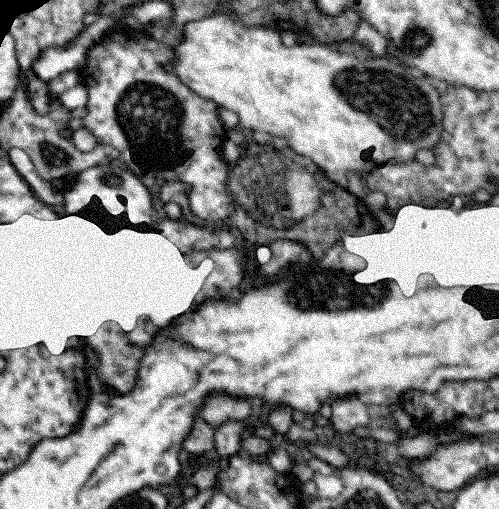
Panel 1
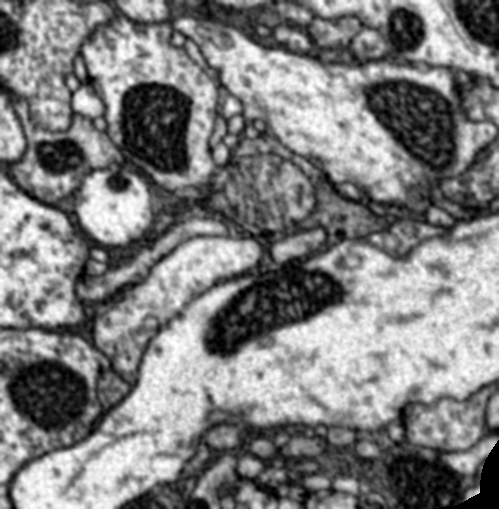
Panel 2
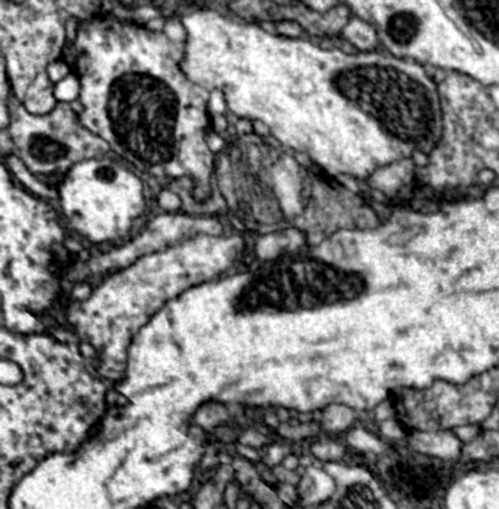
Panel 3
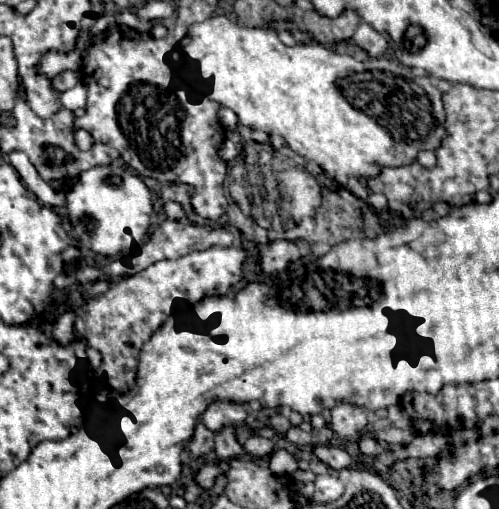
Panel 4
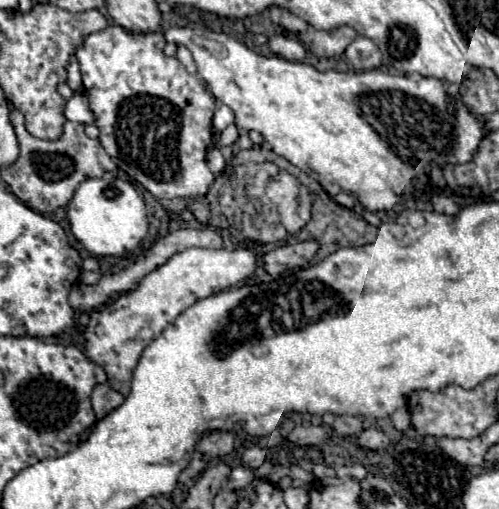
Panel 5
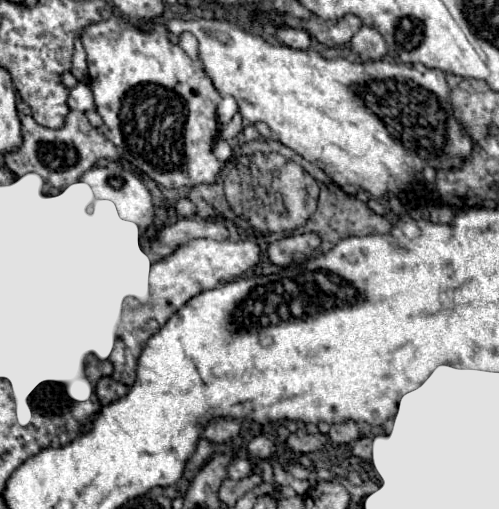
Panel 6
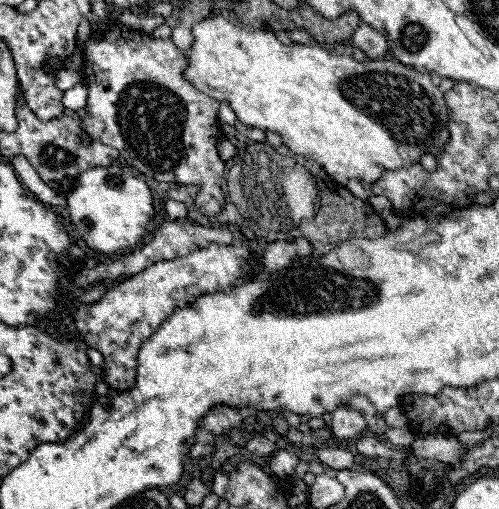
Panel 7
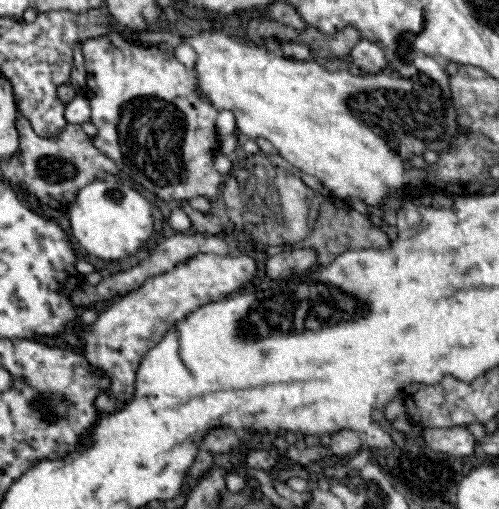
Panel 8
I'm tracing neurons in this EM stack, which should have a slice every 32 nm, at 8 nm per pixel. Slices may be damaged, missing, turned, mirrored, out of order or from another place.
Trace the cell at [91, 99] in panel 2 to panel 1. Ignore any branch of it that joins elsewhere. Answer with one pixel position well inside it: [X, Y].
[77, 97]

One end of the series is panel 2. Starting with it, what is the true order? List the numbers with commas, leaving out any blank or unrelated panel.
2, 5, 6, 8, 3, 7, 4, 1

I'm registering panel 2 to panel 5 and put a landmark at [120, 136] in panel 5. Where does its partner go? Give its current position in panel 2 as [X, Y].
[126, 126]

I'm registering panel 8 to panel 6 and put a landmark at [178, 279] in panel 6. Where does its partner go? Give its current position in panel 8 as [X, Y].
[177, 292]

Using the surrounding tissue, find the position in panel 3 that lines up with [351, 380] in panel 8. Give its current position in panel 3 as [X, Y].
[342, 359]

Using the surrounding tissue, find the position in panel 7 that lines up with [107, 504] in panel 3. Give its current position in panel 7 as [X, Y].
[97, 496]

